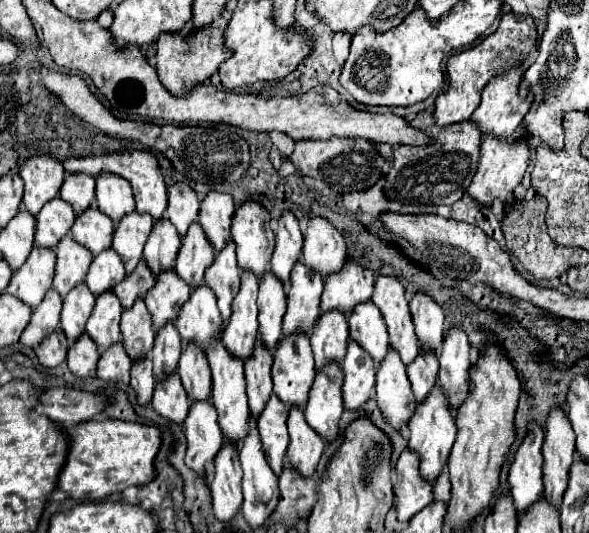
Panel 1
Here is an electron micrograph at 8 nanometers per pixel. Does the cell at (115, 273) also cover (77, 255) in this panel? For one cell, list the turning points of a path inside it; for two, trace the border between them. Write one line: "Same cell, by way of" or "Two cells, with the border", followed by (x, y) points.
Two cells, with the border (84, 283), (85, 278), (89, 273), (89, 268), (91, 267), (91, 262), (93, 262), (94, 257)

